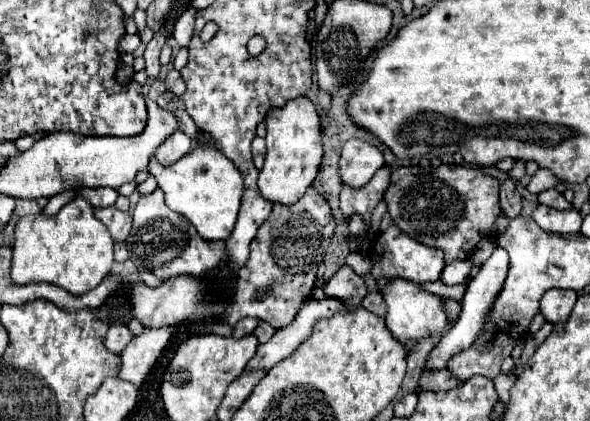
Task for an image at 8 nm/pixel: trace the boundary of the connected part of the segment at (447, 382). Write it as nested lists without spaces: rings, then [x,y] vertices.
[[[435,370],[435,374],[423,374],[419,380],[421,390],[451,390],[459,384],[459,380],[449,370]]]

